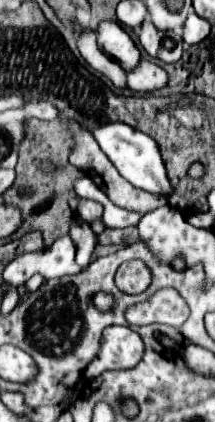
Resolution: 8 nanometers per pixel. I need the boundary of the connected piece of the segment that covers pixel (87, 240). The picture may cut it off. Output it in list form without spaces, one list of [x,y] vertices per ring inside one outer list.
[[[76,216],[70,226],[69,235],[76,244],[75,260],[78,260],[80,266],[88,266],[90,256],[92,256],[94,246],[96,246],[96,234],[92,232],[92,228],[84,220],[80,220]]]

